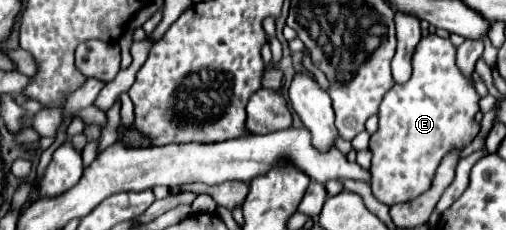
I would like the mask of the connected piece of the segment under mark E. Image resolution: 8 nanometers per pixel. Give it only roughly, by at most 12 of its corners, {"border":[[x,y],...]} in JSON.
{"border":[[425,36],[371,136],[387,206],[427,192],[479,132],[451,40]]}

